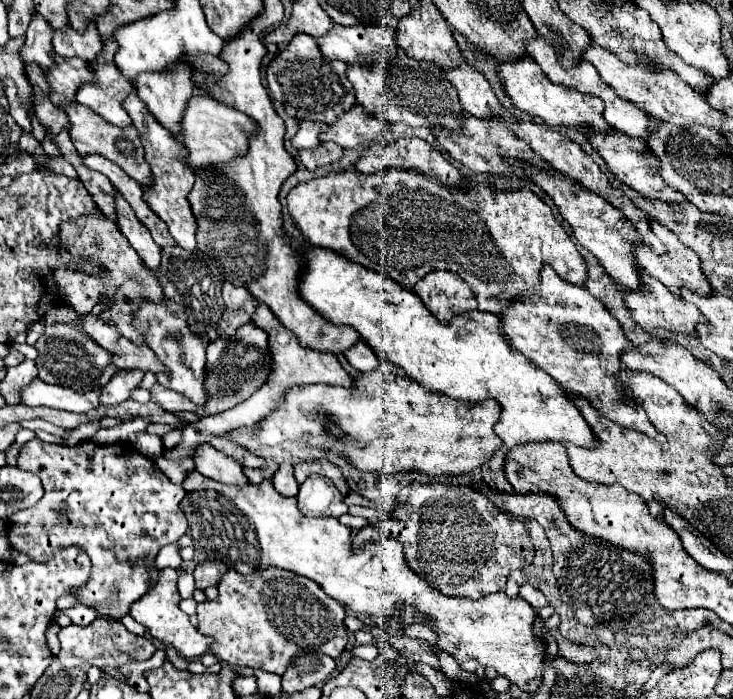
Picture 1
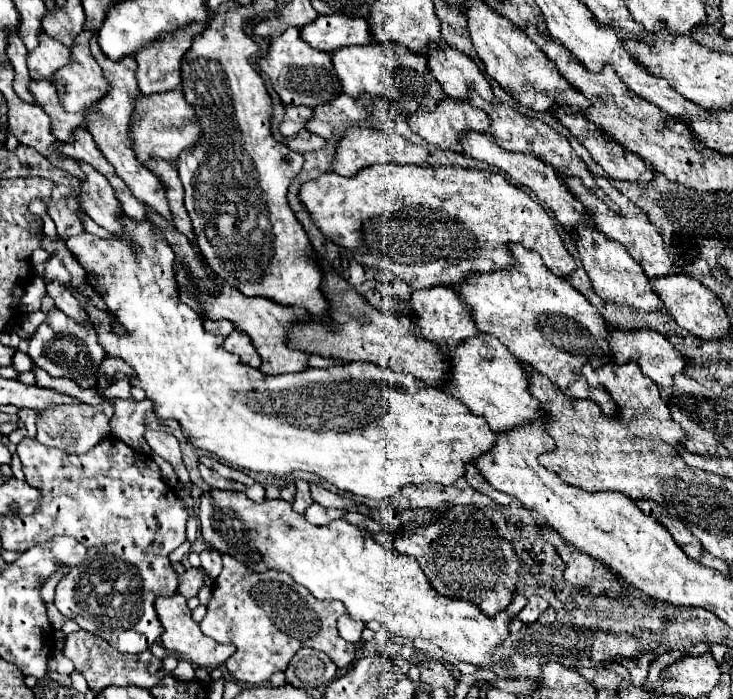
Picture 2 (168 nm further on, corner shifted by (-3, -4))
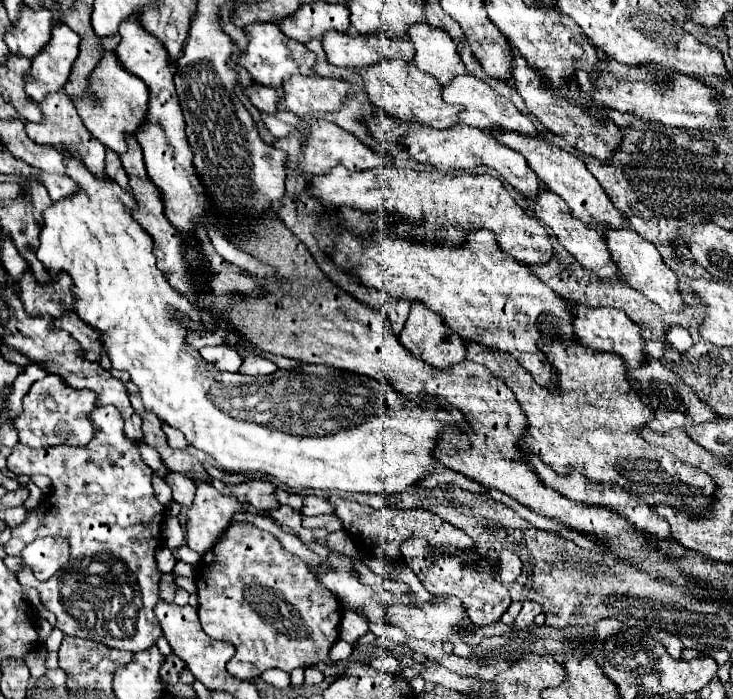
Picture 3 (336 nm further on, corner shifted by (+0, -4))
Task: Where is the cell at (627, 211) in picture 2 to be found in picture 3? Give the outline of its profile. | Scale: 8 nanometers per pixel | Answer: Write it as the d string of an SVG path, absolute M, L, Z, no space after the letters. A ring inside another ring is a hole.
M494 130L492 134L500 144L504 144L504 146L516 150L518 154L522 154L526 158L528 166L544 182L544 186L548 190L552 190L554 194L562 196L562 200L568 204L568 208L572 210L572 214L576 218L580 218L582 222L586 222L590 226L594 224L594 220L596 222L606 222L610 226L618 226L618 228L628 226L626 216L620 210L616 210L616 206L606 198L604 188L598 186L598 180L588 172L582 158L556 148L554 144L550 144L544 138L528 138L528 136L522 136L522 134L508 134L506 130Z

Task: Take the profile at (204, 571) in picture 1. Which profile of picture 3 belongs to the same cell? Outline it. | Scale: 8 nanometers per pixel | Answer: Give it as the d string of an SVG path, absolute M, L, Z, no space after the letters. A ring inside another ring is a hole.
M162 574L160 576L160 598L164 602L172 602L174 592L176 592L176 584L172 580L172 574Z

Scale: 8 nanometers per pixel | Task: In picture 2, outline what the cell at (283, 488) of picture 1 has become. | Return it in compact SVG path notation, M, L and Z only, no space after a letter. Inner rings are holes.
M297 480L297 482L295 482L295 488L297 488L297 492L295 492L293 508L303 514L305 508L313 502L313 498L311 498L311 494L309 494L309 484L307 484L305 480Z

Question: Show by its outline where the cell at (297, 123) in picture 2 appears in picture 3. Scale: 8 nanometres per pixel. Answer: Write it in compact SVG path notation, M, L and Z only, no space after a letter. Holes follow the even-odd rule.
M260 84L246 86L246 88L242 88L242 92L262 112L276 112L276 108L278 108L276 104L278 104L278 100L284 95L282 89L276 90L276 88L268 88L268 86L260 86Z

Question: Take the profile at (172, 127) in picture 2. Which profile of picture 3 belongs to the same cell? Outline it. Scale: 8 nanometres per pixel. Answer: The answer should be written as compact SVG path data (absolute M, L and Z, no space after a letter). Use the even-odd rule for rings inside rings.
M112 52L104 54L104 58L100 58L100 66L92 70L92 78L88 78L88 90L92 90L92 98L72 98L72 104L76 104L76 112L80 114L84 126L94 138L98 138L104 146L112 148L114 152L124 154L128 148L124 134L134 134L136 128L146 118L148 108L146 84L136 76L128 74Z

